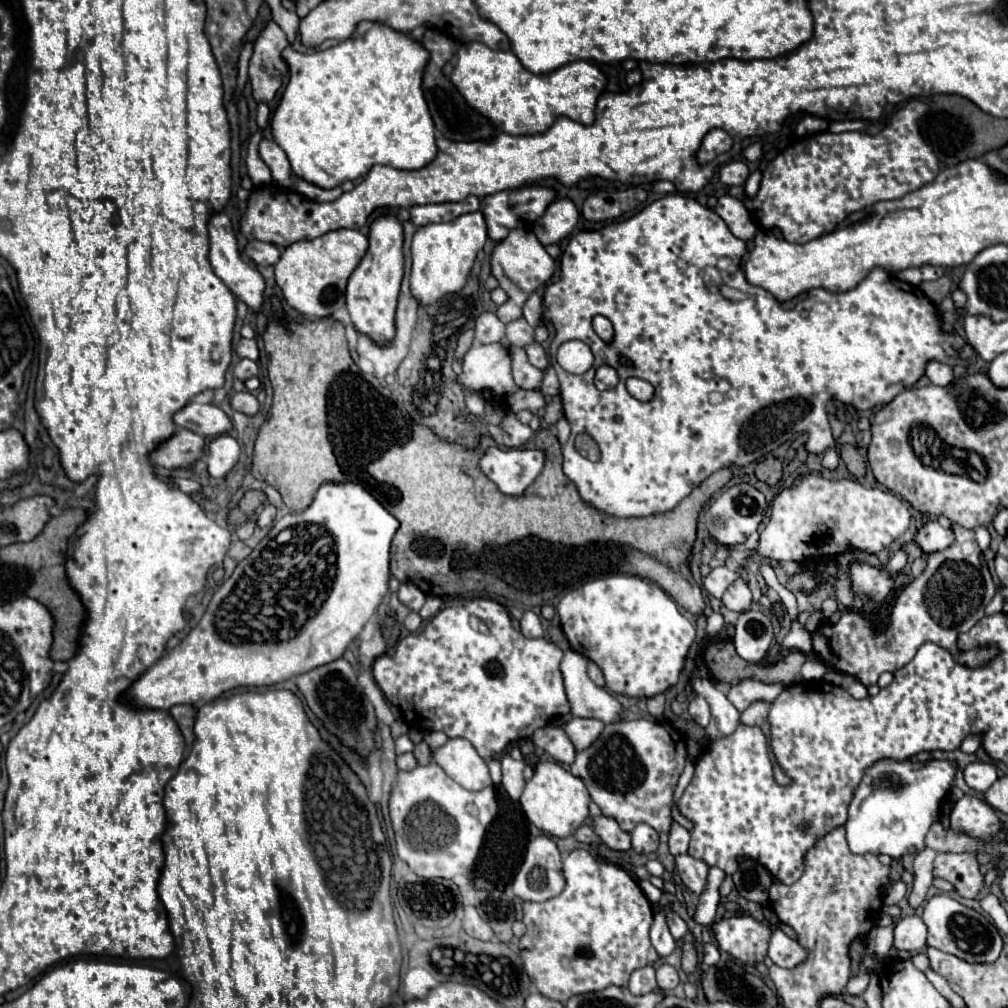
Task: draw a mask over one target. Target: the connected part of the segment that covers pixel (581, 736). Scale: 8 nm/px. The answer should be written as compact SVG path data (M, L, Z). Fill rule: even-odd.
M571 718L563 730L565 734L571 738L575 750L585 750L587 746L591 746L591 742L595 742L595 738L599 738L599 734L603 732L603 722L595 720L595 718Z

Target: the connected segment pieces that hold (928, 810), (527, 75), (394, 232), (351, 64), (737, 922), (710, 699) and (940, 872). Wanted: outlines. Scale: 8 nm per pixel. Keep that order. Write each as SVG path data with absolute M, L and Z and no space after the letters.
M883 760L871 766L863 782L855 790L845 824L847 844L855 854L887 854L901 858L903 854L917 854L923 850L929 826L939 818L939 804L951 788L955 776L955 762L895 762Z
M481 42L459 46L451 82L475 112L491 120L495 130L513 136L545 132L559 116L593 124L595 102L605 88L603 72L591 62L577 60L549 74L533 74L521 66L513 52L491 50Z
M379 216L369 226L367 254L349 278L347 284L347 310L353 326L365 332L375 342L387 342L395 334L395 306L399 296L399 282L403 278L403 226L391 216Z
M361 22L351 38L347 38L345 42L341 42L333 48L327 48L321 52L311 52L311 54L295 52L289 46L283 50L283 58L289 64L289 82L283 90L279 106L275 108L275 112L271 116L271 134L273 134L275 144L279 144L283 148L283 152L287 154L293 174L297 174L301 180L305 180L309 184L315 184L319 188L329 190L329 188L341 186L347 180L363 178L369 172L369 168L375 164L385 164L385 166L397 168L397 170L419 170L419 168L427 166L437 156L435 124L431 122L431 114L429 114L429 108L427 108L427 102L425 102L423 90L421 90L423 66L427 66L427 50L423 50L423 46L419 46L421 36L423 36L423 28L415 28L411 32L411 36L407 36L407 34L399 34L397 30L391 30L389 26L383 26L379 22Z
M731 916L715 922L713 934L721 950L747 964L763 962L767 956L767 934L771 934L771 928L751 916Z
M697 680L693 688L697 694L707 698L707 704L711 706L711 722L705 730L709 738L705 744L713 742L715 738L731 734L739 726L741 714L735 710L735 706L731 706L727 696L721 690L717 690L717 686L711 680Z
M971 852L937 854L933 874L951 882L963 898L977 898L983 890L983 874L979 872L977 854Z

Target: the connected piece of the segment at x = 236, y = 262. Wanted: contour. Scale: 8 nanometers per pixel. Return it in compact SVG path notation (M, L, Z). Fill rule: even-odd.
M219 212L211 218L209 222L209 240L211 240L211 250L209 250L209 262L211 262L211 268L213 272L227 284L227 288L239 298L243 300L253 312L261 312L261 306L263 306L263 294L265 294L265 280L261 276L261 272L247 264L243 258L241 258L241 252L239 252L239 246L237 246L237 238L235 238L235 232L233 232L233 224L231 220L227 218L227 214Z

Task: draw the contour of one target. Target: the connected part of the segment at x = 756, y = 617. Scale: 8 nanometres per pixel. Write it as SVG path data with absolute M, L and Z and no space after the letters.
M747 610L739 616L735 624L733 644L737 654L745 662L759 662L773 640L773 626L771 620L759 610Z

